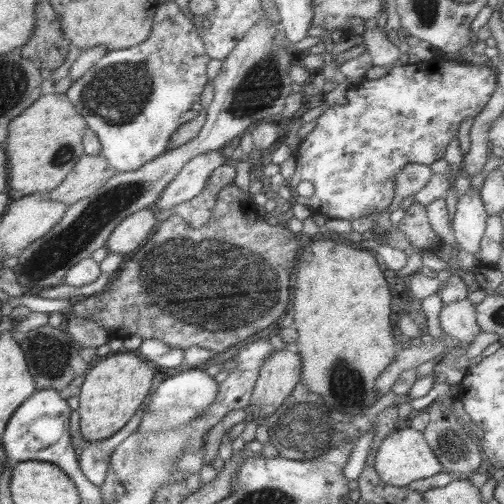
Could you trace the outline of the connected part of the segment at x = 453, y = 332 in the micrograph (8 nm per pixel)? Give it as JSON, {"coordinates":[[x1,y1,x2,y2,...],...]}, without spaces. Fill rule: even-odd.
{"coordinates":[[467,298,442,304,439,320,444,334,457,342,467,342,462,347,469,347,481,331,477,324,476,304]]}

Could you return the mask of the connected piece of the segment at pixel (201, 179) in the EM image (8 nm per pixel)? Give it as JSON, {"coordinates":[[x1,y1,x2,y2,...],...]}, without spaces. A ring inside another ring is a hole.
{"coordinates":[[208,151,195,156,182,167,182,171,168,184,152,208,161,212,199,196,205,190,214,169,224,165,225,161,222,151]]}

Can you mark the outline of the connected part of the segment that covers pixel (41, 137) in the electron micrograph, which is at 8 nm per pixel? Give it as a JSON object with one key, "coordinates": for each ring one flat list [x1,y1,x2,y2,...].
{"coordinates":[[64,93,41,94,39,99,36,100,36,104,26,108,22,114,13,118,9,124,8,142,5,142,3,146,6,146,4,149,7,154,7,162,10,163,10,187,13,196,48,195,62,184,74,168,77,160,85,155,83,136,88,128,87,122,79,112,76,112,76,107]]}

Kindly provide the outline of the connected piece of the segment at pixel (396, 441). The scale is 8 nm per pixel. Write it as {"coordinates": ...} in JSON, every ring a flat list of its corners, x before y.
{"coordinates":[[403,424,377,443,371,462,382,482,390,486,405,487,409,482,428,478,443,471,442,463,434,456,423,433,423,430]]}

